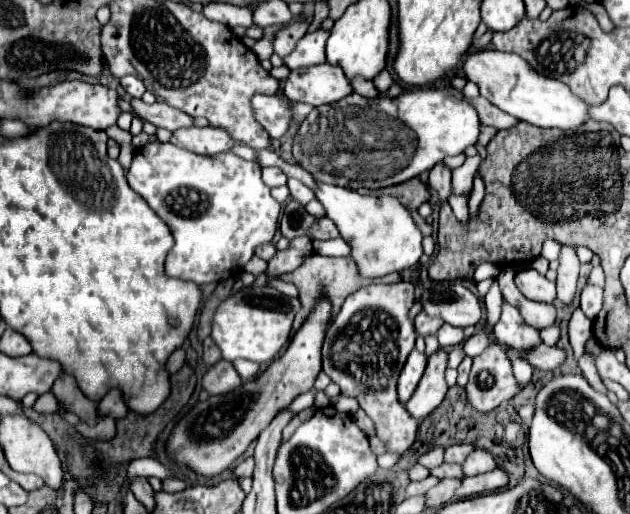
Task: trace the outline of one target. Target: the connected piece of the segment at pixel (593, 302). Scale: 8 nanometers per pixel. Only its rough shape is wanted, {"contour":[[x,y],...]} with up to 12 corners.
{"contour":[[584,286],[580,308],[590,320],[604,304],[604,288]]}

